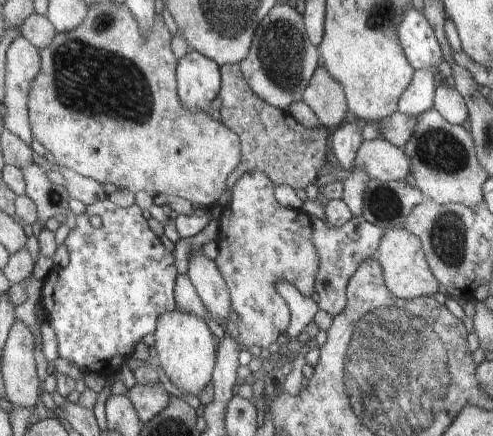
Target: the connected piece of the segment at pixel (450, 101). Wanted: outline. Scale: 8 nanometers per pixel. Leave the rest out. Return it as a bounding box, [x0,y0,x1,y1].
[433,79,468,126]

